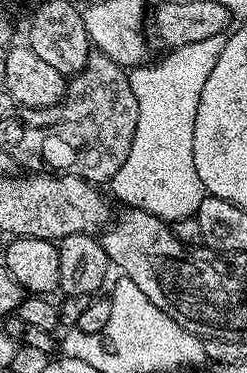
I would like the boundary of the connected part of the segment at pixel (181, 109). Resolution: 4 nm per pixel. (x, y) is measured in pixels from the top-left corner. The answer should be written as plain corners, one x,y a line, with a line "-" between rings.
220,36
176,46
156,66
144,64
130,71
133,96
137,96
137,132
133,148
109,183
116,199
147,198
146,209
160,216
194,216
205,191
193,164
193,128
201,88
217,64

